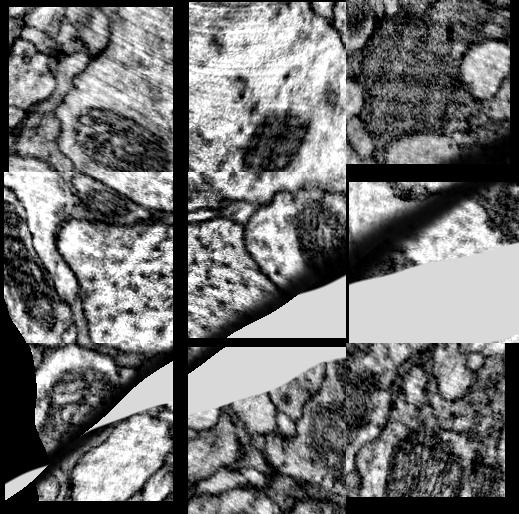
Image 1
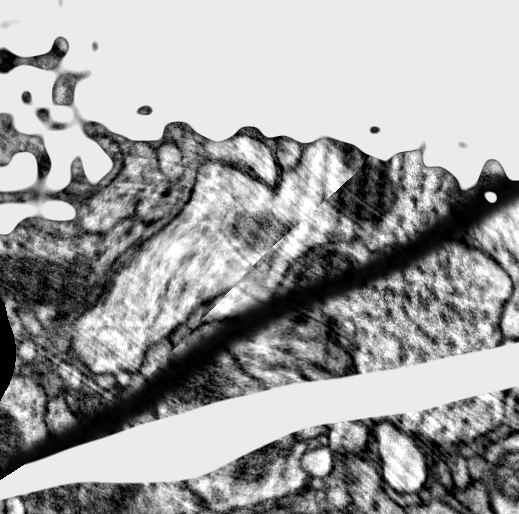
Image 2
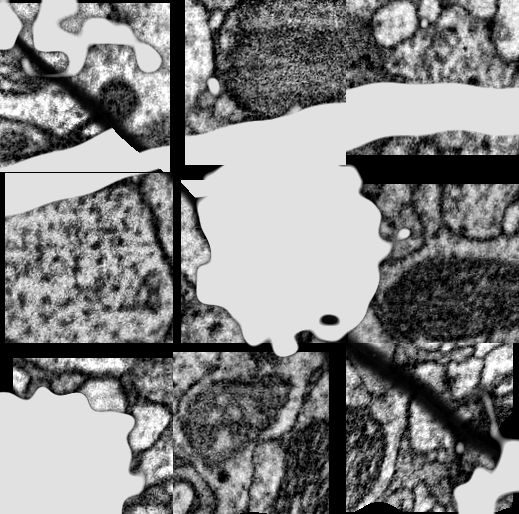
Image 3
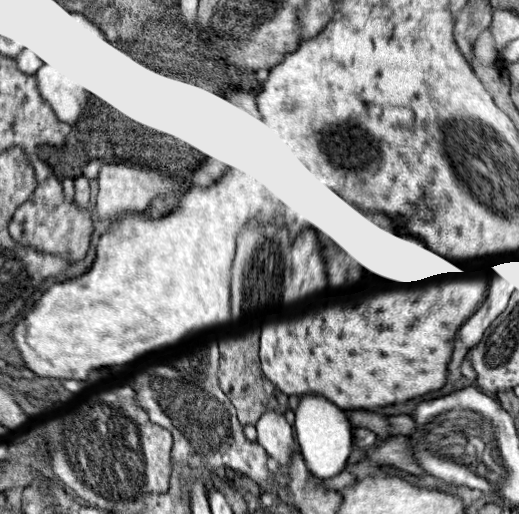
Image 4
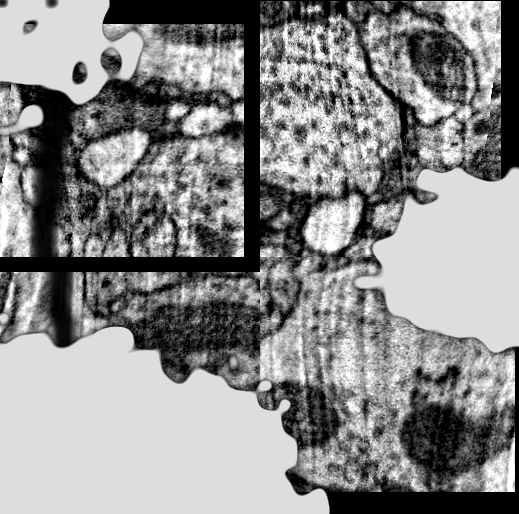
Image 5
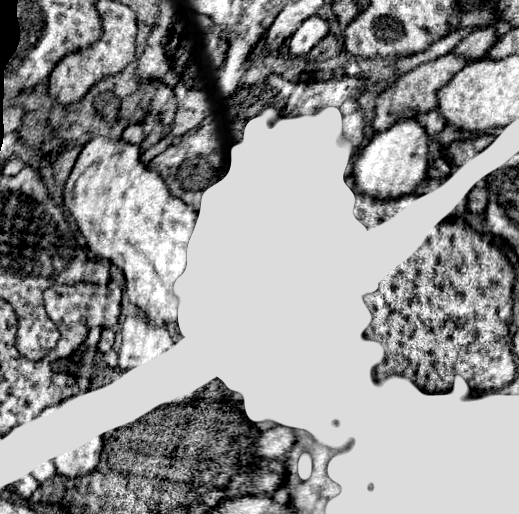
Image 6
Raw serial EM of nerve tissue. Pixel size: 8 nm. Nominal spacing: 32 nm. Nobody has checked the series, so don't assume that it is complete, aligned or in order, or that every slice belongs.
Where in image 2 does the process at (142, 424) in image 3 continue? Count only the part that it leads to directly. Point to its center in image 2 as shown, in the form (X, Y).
(348, 434)

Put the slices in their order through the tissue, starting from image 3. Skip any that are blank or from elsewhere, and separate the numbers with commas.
3, 6, 4, 1, 5, 2

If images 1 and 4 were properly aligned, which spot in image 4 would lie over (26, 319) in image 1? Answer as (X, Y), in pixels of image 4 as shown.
(511, 363)

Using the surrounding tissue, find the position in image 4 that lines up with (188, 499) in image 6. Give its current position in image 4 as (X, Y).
(199, 39)

